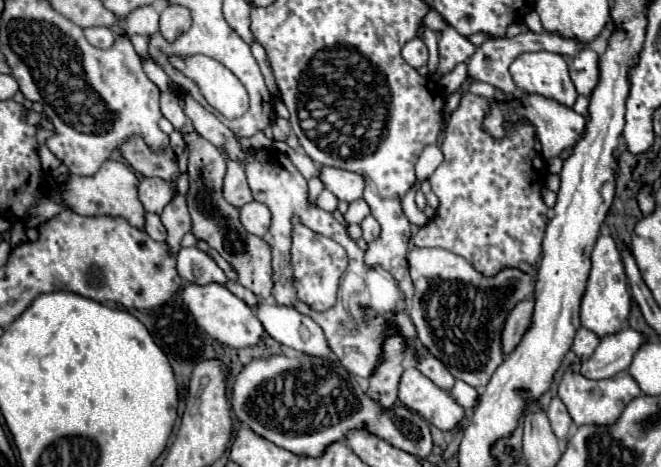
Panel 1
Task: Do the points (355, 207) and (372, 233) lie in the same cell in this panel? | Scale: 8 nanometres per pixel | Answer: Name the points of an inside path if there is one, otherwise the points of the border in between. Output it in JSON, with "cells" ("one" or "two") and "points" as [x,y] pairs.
{"cells":"two","points":[[359,224],[368,215],[371,214]]}

